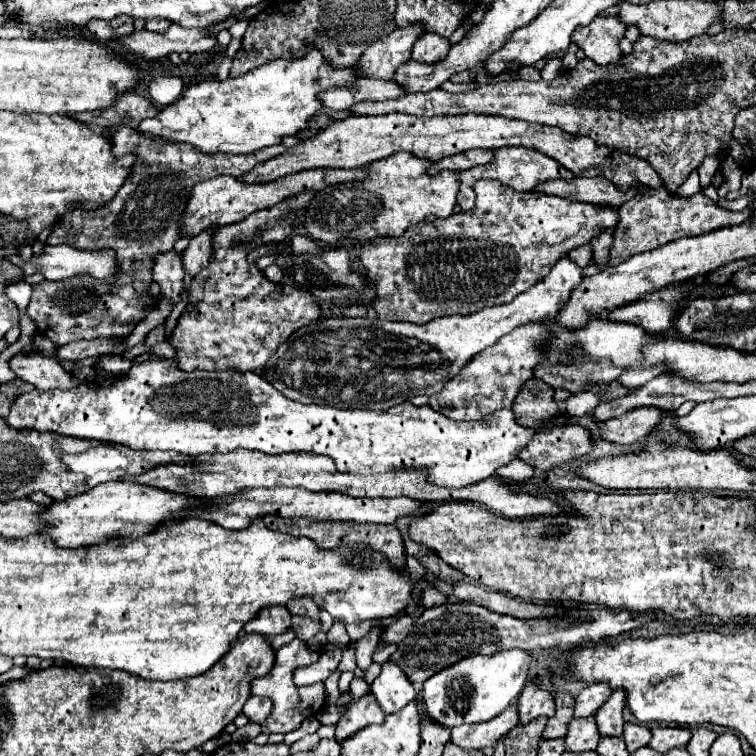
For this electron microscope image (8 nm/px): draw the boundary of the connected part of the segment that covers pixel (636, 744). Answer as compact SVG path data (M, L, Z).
M626 722L624 724L624 740L626 740L626 746L630 752L646 746L650 742L650 728L648 726L642 726L642 724L632 724L632 722Z

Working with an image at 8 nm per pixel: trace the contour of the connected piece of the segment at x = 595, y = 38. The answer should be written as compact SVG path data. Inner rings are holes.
M598 16L588 26L580 26L572 34L572 42L596 64L606 66L622 56L618 40L624 36L626 24L618 16Z

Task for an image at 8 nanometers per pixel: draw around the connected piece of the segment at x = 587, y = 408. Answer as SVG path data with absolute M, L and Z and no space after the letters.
M592 390L576 394L576 396L570 396L568 402L566 402L566 412L574 414L574 416L584 416L584 414L590 414L602 400L604 400L602 394L592 392Z

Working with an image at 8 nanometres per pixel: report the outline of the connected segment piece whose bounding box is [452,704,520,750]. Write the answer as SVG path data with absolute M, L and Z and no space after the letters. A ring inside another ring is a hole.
M510 704L496 720L488 720L488 724L462 724L452 728L452 742L462 748L486 748L494 746L500 736L506 736L514 726L518 726L520 714L516 712L516 704Z

